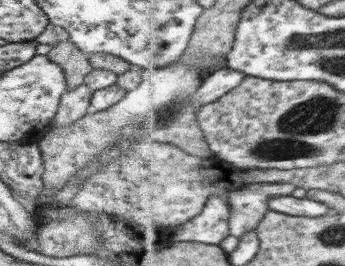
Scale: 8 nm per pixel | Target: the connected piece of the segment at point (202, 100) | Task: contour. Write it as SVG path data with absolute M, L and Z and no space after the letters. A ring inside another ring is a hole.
M233 68L217 69L211 74L206 74L203 85L194 95L197 106L207 106L219 101L223 96L228 95L236 87L239 87L245 79L246 73Z

